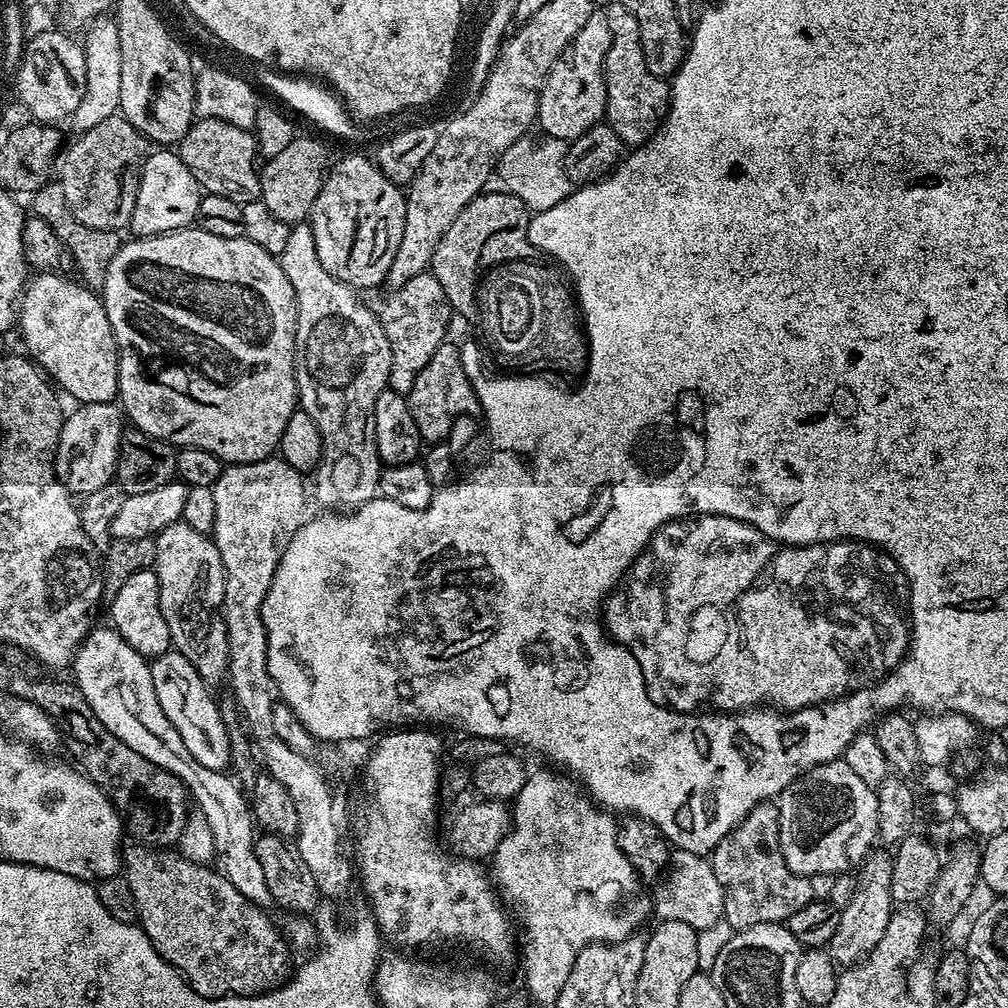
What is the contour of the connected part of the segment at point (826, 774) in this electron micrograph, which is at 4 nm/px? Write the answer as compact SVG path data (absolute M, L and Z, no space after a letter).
M843 758L819 764L803 772L798 779L790 782L786 790L778 797L780 809L780 851L786 858L786 866L799 876L813 877L818 874L830 874L837 877L841 873L851 873L859 869L868 859L872 843L877 843L878 835L878 802L876 793L850 766L846 766Z

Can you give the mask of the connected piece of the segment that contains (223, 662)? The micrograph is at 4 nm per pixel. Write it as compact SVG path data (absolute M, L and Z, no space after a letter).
M184 521L168 525L154 539L153 572L158 578L159 605L170 628L173 649L198 670L204 684L215 688L225 681L229 662L229 642L220 614L225 592L221 554L211 537L191 529Z

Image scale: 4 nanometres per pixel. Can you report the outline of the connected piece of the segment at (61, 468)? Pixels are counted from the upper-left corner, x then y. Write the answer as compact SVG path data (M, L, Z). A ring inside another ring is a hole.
M115 403L80 404L77 412L69 411L60 431L56 451L56 476L77 497L83 498L102 486L113 483L118 462L120 440L126 431L126 420Z

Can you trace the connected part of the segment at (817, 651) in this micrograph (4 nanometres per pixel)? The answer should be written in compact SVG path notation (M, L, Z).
M693 514L682 520L672 520L652 533L652 541L647 548L631 561L624 579L608 593L602 604L603 631L636 659L637 666L642 670L644 689L658 706L681 714L696 714L704 709L727 714L764 705L783 710L787 716L800 716L800 712L828 712L832 704L844 704L844 700L860 696L860 692L876 692L880 684L888 684L888 680L896 676L892 648L900 651L903 660L912 660L912 648L916 648L916 604L912 604L912 576L908 576L908 568L896 560L896 552L892 552L892 548L884 548L884 544L876 544L876 540L864 540L864 536L828 536L828 540L812 540L812 548L784 546L776 550L780 552L774 553L772 560L766 561L757 570L756 576L749 578L744 593L736 600L736 552L756 552L760 543L760 531L729 516Z

